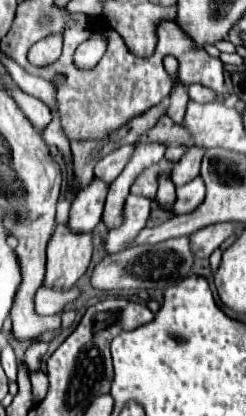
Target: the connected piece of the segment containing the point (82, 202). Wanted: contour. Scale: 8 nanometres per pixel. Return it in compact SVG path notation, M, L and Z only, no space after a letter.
M94 179L76 195L68 219L72 231L92 231L100 223L108 189L110 185L106 185L102 179Z

